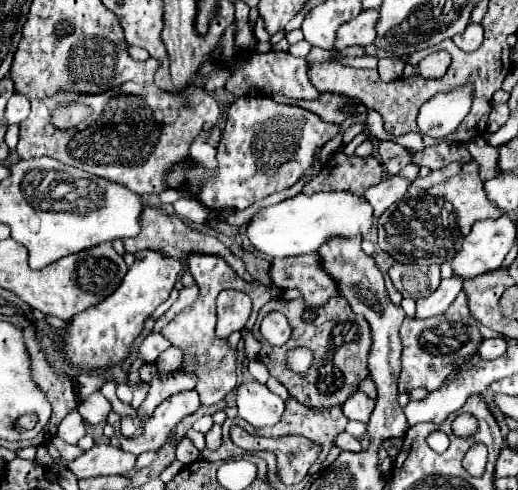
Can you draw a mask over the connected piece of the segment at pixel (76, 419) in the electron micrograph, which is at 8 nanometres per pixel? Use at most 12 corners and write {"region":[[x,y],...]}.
{"region":[[77,409],[68,413],[56,435],[77,445],[86,427]]}

